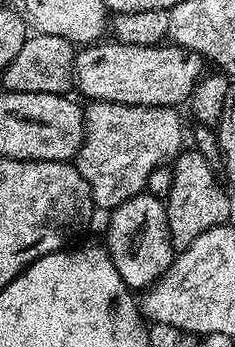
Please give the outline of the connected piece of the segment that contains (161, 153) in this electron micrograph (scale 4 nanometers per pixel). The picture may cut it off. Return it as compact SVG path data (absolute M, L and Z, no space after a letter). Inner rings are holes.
M116 102L86 103L83 111L85 136L73 165L85 176L85 184L91 189L91 199L101 211L116 210L125 200L144 193L147 190L149 176L155 169L166 167L184 149L183 122L179 119L180 111L169 106L126 106Z

